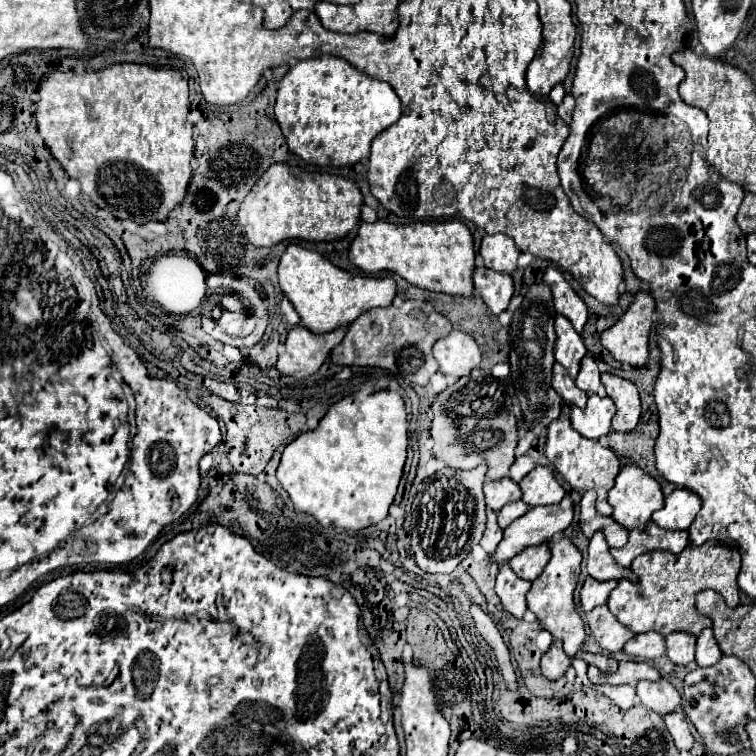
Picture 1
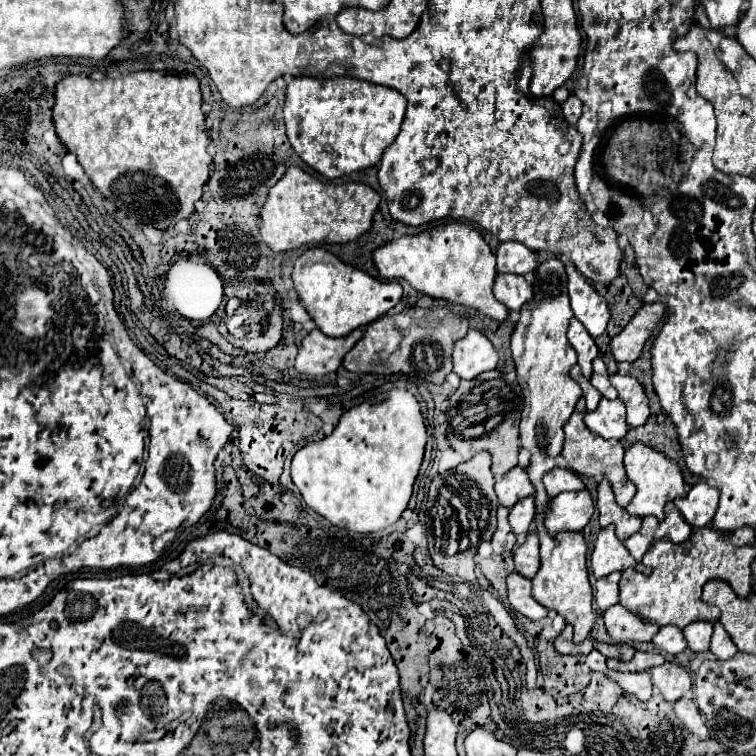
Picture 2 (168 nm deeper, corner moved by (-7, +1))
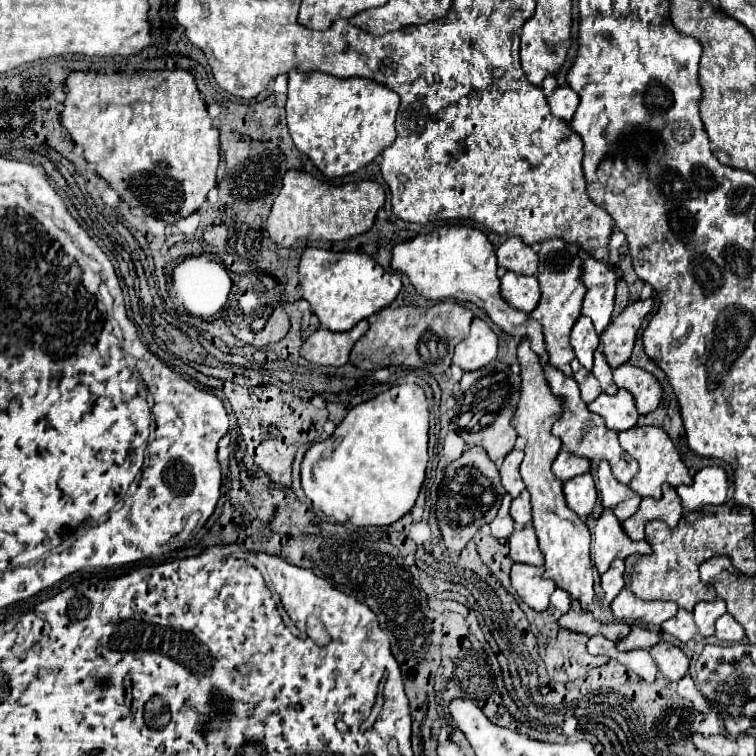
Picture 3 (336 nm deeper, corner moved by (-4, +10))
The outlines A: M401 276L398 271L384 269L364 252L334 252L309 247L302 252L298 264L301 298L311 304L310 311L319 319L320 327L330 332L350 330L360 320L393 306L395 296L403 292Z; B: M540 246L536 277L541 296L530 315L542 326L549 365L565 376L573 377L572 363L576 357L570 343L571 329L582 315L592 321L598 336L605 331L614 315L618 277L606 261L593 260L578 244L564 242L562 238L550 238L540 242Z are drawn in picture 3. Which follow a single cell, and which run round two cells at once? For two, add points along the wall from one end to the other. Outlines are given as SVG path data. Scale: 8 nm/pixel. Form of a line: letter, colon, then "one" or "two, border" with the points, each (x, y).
A: one
B: two, border (581, 250), (577, 255), (581, 261), (579, 279), (585, 289), (580, 306), (581, 314)

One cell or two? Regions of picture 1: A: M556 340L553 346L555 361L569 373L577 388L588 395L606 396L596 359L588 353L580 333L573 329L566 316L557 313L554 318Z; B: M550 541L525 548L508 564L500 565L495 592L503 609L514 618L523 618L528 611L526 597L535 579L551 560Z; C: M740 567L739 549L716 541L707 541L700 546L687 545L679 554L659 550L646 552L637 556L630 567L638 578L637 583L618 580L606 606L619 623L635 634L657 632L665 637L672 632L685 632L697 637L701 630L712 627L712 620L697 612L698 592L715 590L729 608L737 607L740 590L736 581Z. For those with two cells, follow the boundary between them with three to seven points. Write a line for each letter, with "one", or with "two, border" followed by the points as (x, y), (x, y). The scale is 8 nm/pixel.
A: two, border (587, 352), (580, 360), (574, 380)
B: two, border (508, 564), (518, 575), (531, 583)
C: one

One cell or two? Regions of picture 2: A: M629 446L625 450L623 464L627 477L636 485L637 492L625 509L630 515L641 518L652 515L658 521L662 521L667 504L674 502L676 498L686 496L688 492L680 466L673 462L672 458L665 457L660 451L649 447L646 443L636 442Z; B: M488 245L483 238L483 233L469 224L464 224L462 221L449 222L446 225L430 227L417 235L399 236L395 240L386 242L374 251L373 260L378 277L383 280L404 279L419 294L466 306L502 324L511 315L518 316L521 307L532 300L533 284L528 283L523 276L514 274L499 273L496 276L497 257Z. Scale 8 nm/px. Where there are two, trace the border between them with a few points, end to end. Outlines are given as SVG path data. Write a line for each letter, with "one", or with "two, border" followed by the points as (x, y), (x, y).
A: one
B: two, border (497, 276), (493, 282), (493, 294), (511, 314)

